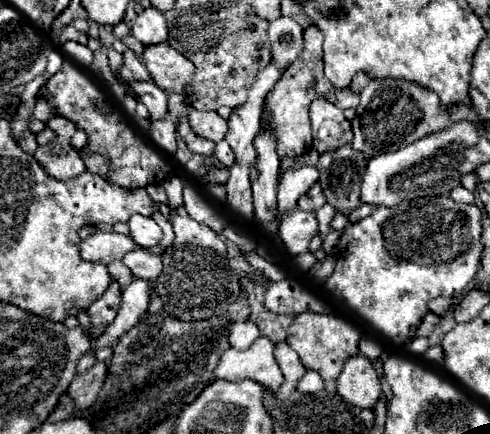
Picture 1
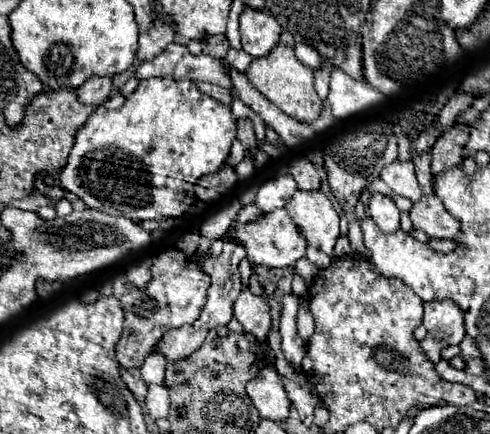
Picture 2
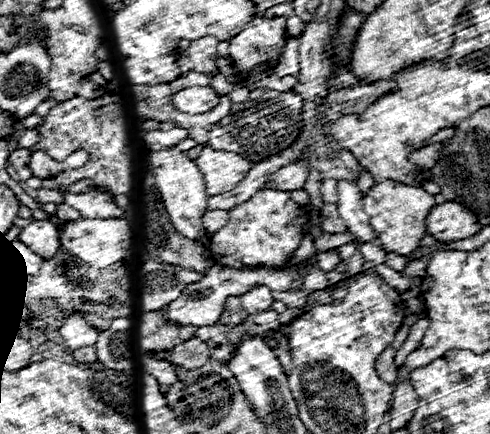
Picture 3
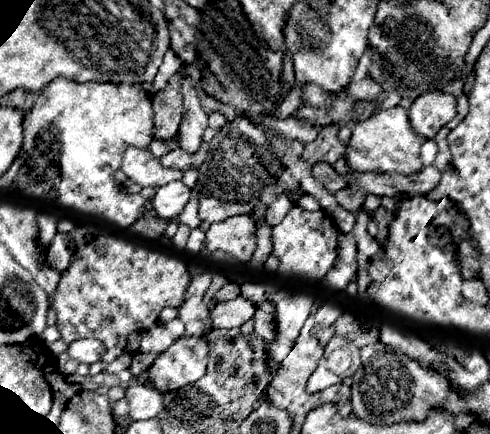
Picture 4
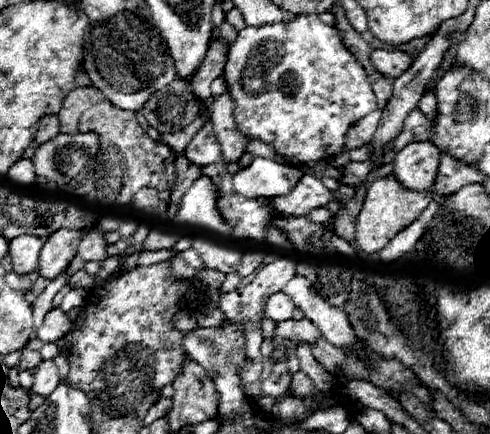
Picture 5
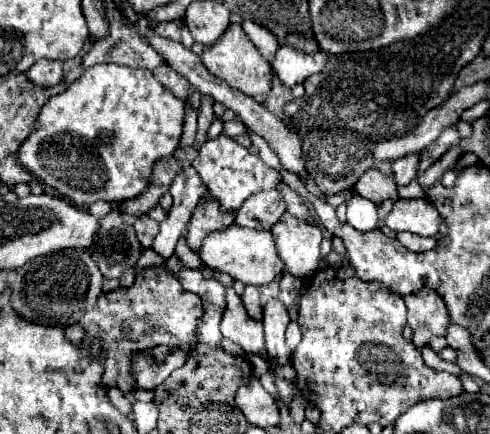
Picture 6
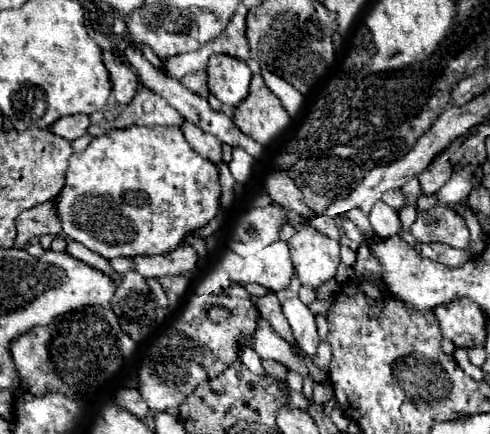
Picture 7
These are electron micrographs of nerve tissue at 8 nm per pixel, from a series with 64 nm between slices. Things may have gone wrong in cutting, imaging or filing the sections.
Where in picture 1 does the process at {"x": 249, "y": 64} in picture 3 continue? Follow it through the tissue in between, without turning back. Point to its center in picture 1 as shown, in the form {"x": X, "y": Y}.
{"x": 103, "y": 310}

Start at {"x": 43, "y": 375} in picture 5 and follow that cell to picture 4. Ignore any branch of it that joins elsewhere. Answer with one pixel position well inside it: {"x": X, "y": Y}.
{"x": 83, "y": 350}

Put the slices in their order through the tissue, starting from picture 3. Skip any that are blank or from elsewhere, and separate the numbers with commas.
3, 4, 1, 2, 6, 7, 5

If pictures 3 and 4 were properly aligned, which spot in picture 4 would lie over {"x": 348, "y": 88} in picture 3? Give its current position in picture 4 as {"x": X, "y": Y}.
{"x": 271, "y": 80}

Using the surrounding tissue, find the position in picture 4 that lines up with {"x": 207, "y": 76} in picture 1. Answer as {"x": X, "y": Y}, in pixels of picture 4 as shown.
{"x": 214, "y": 366}

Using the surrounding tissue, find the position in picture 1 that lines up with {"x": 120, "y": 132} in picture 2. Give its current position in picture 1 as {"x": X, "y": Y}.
{"x": 427, "y": 281}

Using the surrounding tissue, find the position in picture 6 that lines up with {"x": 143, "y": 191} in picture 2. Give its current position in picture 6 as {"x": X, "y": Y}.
{"x": 96, "y": 173}

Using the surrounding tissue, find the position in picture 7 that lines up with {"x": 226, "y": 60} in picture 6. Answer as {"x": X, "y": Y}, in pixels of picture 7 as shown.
{"x": 253, "y": 116}

